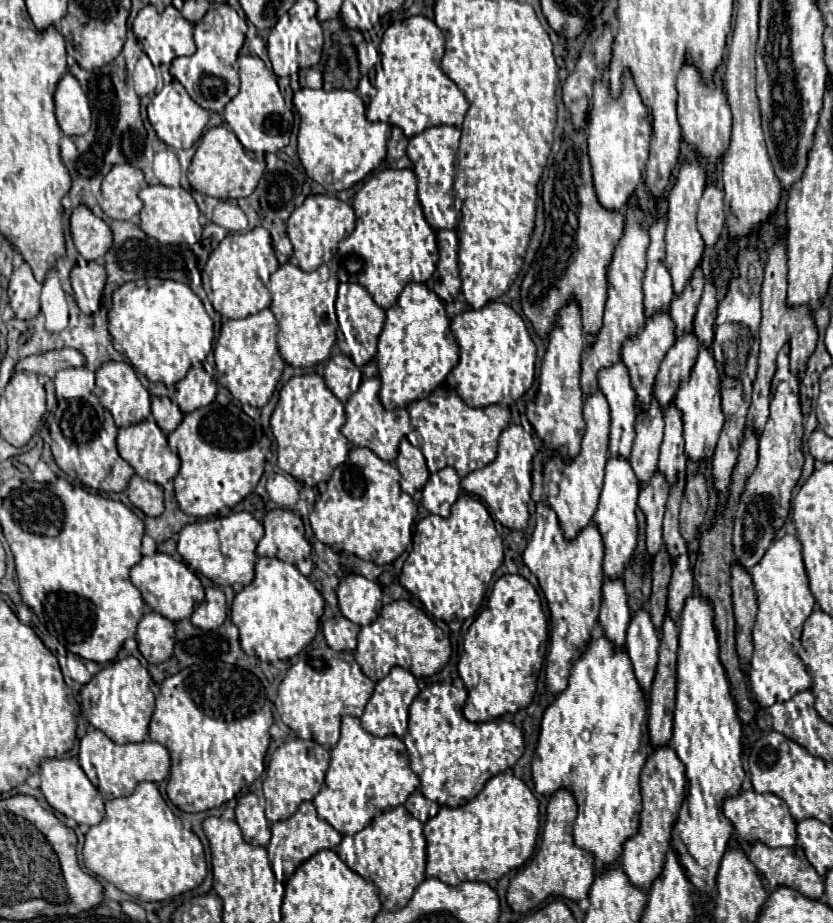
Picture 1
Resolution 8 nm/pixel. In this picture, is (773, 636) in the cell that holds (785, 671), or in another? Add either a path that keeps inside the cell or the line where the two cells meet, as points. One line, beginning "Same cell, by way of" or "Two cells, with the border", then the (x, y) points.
Same cell, by way of (774, 660), (779, 649)

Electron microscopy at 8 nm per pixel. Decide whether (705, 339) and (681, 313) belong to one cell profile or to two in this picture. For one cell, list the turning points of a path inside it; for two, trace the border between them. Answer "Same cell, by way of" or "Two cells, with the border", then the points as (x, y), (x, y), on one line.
Two cells, with the border (692, 331), (694, 317), (698, 312), (698, 305), (700, 304), (700, 299), (702, 298), (704, 285), (706, 282)

